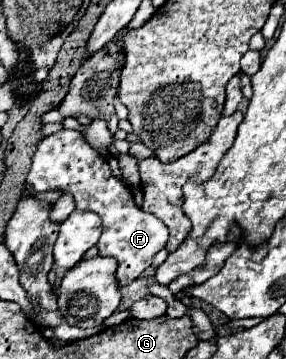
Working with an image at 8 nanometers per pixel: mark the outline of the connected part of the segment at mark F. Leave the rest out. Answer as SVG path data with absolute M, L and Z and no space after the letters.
M61 129L59 133L47 135L39 143L31 171L27 173L27 187L37 193L61 189L63 193L71 193L75 197L77 209L87 209L101 215L103 233L97 243L99 255L109 255L119 261L119 285L129 285L135 281L167 243L169 231L165 225L135 205L131 189L121 179L113 177L107 159L97 153L79 131Z

